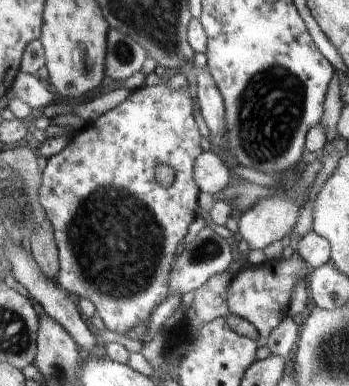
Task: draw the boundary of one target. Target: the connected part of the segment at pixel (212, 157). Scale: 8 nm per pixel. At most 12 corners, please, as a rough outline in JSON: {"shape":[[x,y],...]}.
{"shape":[[212,150],[196,163],[196,181],[203,191],[222,191],[233,178]]}

